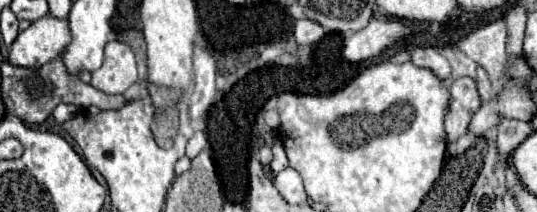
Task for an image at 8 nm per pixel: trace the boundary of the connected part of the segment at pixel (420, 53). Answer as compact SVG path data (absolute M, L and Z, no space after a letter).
M414 48L412 62L420 68L432 70L440 80L450 80L450 64L434 48Z

